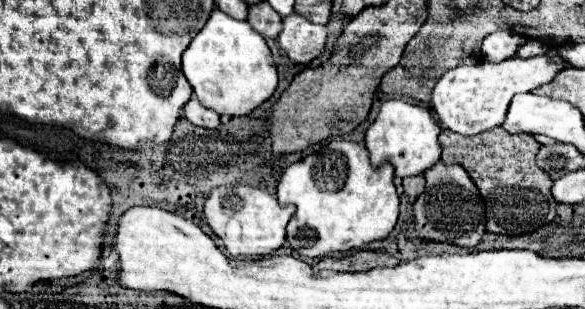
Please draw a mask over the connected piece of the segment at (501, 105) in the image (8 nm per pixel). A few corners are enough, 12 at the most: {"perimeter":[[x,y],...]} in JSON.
{"perimeter":[[557,48],[447,70],[431,104],[475,136],[505,122],[517,92],[551,82]]}

